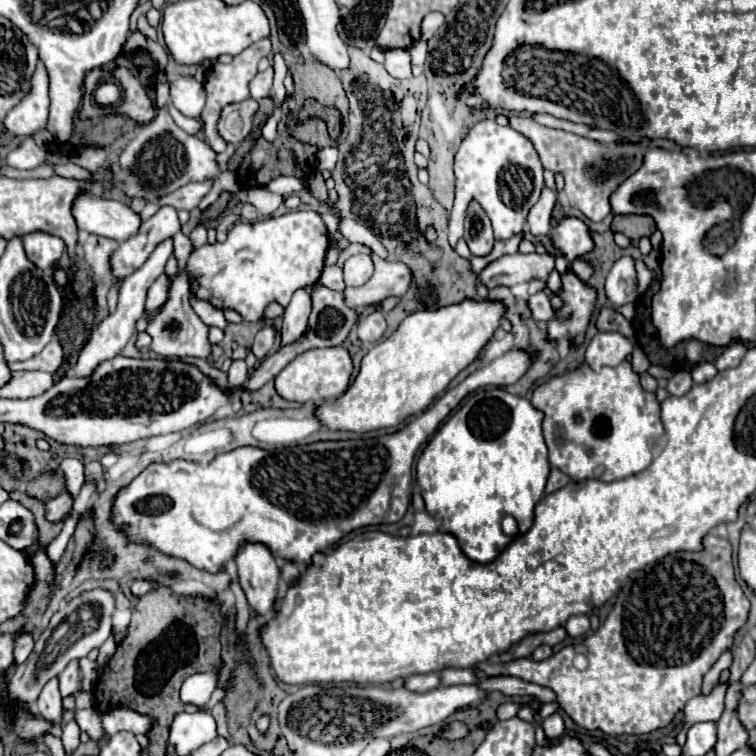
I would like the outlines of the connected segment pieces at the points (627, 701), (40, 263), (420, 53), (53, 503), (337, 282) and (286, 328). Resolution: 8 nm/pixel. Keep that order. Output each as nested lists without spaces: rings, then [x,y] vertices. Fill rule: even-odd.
[[[708,534],[702,552],[676,552],[628,576],[604,624],[582,642],[564,646],[542,662],[524,658],[508,664],[484,662],[478,664],[478,668],[490,676],[506,674],[552,688],[558,694],[558,706],[586,730],[600,730],[606,736],[648,734],[666,728],[684,704],[700,694],[704,674],[712,668],[716,658],[734,644],[734,636],[746,624],[748,612],[750,602],[734,578],[730,542]],[[576,654],[584,654],[590,662],[584,672],[572,666]]]
[[[32,232],[22,240],[26,256],[38,268],[54,268],[64,252],[64,242],[56,236],[48,236],[44,232]]]
[[[418,40],[416,44],[412,44],[410,56],[412,56],[412,64],[414,64],[414,66],[424,66],[424,62],[426,62],[426,58],[428,58],[426,42],[424,42],[424,40]]]
[[[64,492],[64,494],[60,494],[60,496],[52,498],[52,500],[48,500],[46,502],[46,518],[50,522],[62,520],[70,512],[72,504],[74,504],[74,496],[68,494],[68,492]]]
[[[330,266],[330,268],[324,268],[322,276],[320,276],[320,284],[326,286],[326,288],[332,288],[332,290],[344,290],[344,280],[340,276],[340,266]]]
[[[308,284],[304,288],[298,288],[284,310],[284,322],[282,322],[282,344],[290,344],[292,340],[300,338],[304,334],[304,328],[308,326],[308,316],[312,310],[312,292],[316,290],[316,284]]]

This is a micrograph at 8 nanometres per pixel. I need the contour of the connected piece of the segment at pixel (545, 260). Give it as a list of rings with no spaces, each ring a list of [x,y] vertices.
[[[510,254],[500,256],[498,260],[490,262],[480,274],[478,280],[486,288],[496,286],[516,286],[528,280],[546,280],[546,276],[554,270],[554,256],[550,254]]]

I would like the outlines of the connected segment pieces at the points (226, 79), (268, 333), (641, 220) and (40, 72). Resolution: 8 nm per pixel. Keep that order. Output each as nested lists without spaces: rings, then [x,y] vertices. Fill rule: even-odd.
[[[262,38],[254,44],[250,44],[246,50],[242,50],[230,64],[214,64],[212,70],[208,72],[206,76],[206,94],[208,94],[208,100],[206,100],[206,106],[204,106],[204,112],[202,112],[202,122],[204,122],[204,132],[206,132],[206,140],[208,144],[212,146],[214,152],[222,152],[226,148],[226,140],[218,134],[218,118],[220,118],[220,112],[224,106],[228,104],[234,104],[234,102],[242,102],[242,100],[248,100],[250,94],[248,94],[248,84],[250,80],[256,76],[256,66],[260,62],[260,58],[268,56],[272,52],[270,48],[270,40],[268,38]]]
[[[264,326],[264,328],[256,334],[254,344],[252,344],[252,352],[254,352],[254,356],[256,356],[258,360],[262,360],[262,358],[270,352],[270,348],[272,348],[272,344],[274,344],[274,338],[276,338],[276,330],[274,330],[272,326]]]
[[[618,214],[612,220],[612,232],[622,232],[630,240],[640,240],[642,236],[652,236],[656,230],[656,224],[652,216],[646,214]]]
[[[38,60],[36,70],[30,78],[30,92],[6,114],[4,126],[16,136],[34,136],[48,124],[48,72]]]

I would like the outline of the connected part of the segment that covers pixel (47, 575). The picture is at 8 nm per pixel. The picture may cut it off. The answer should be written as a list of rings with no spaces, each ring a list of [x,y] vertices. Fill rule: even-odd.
[[[40,552],[40,554],[32,556],[32,566],[34,566],[34,572],[36,572],[36,580],[52,582],[52,578],[54,578],[54,566],[50,564],[46,552]]]

